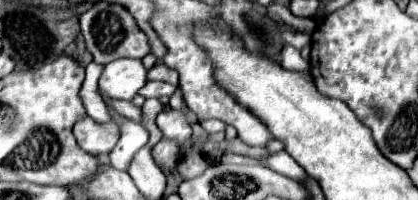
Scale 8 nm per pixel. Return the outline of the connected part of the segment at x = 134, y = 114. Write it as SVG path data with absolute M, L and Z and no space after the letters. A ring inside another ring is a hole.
M102 94L102 98L110 104L110 108L114 108L120 116L124 118L134 118L134 120L142 120L142 108L134 106L132 102L118 102L118 100L112 100L112 98L106 98L106 94Z

